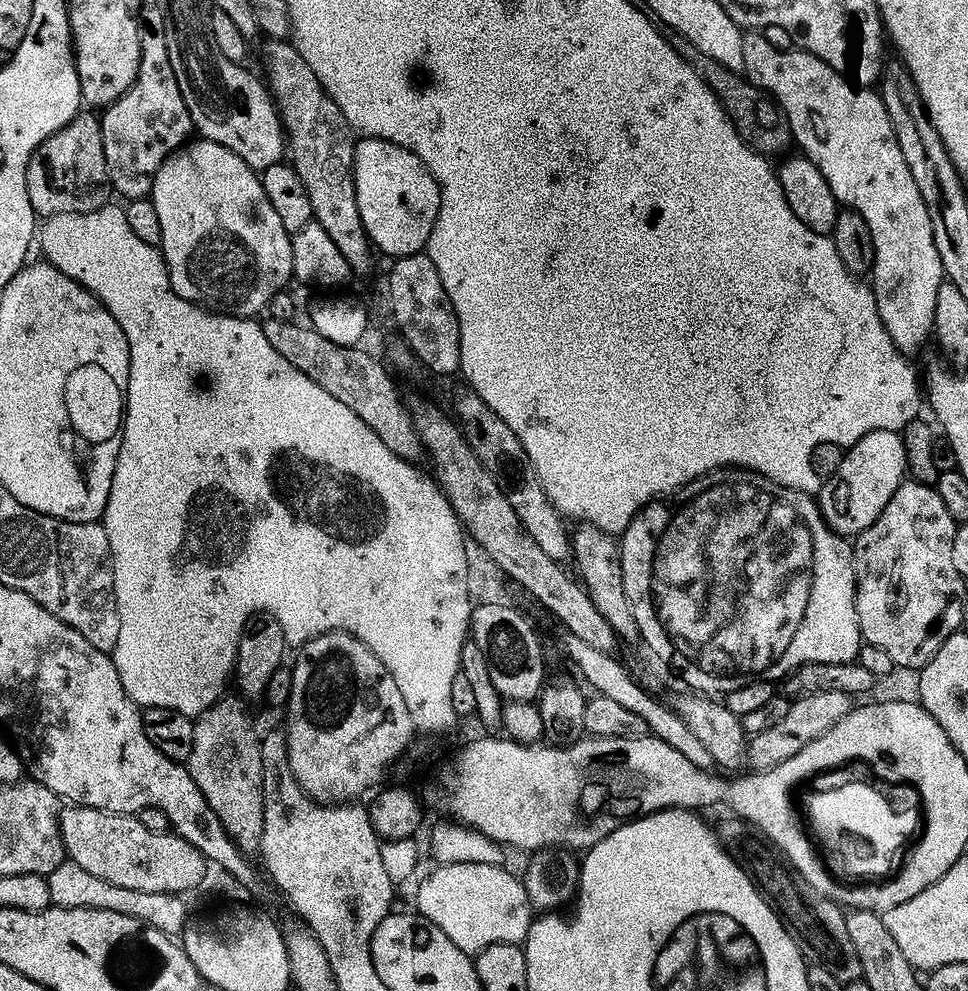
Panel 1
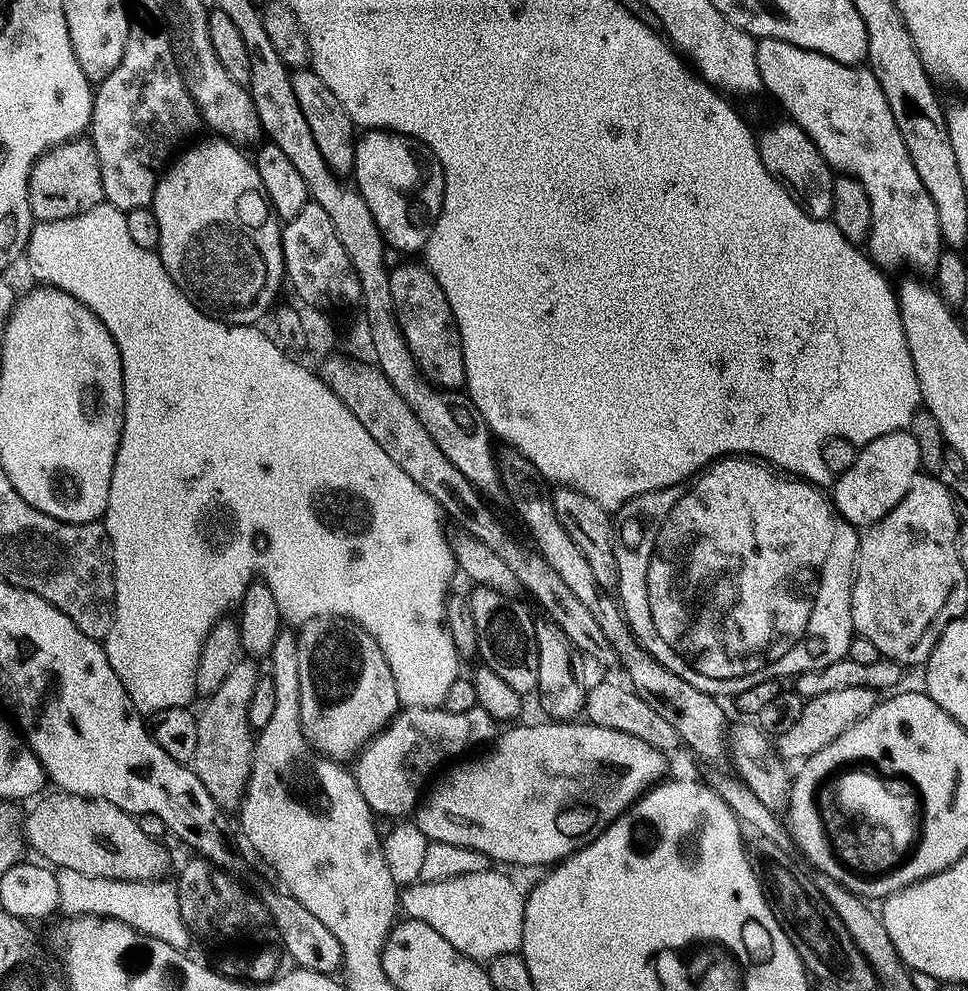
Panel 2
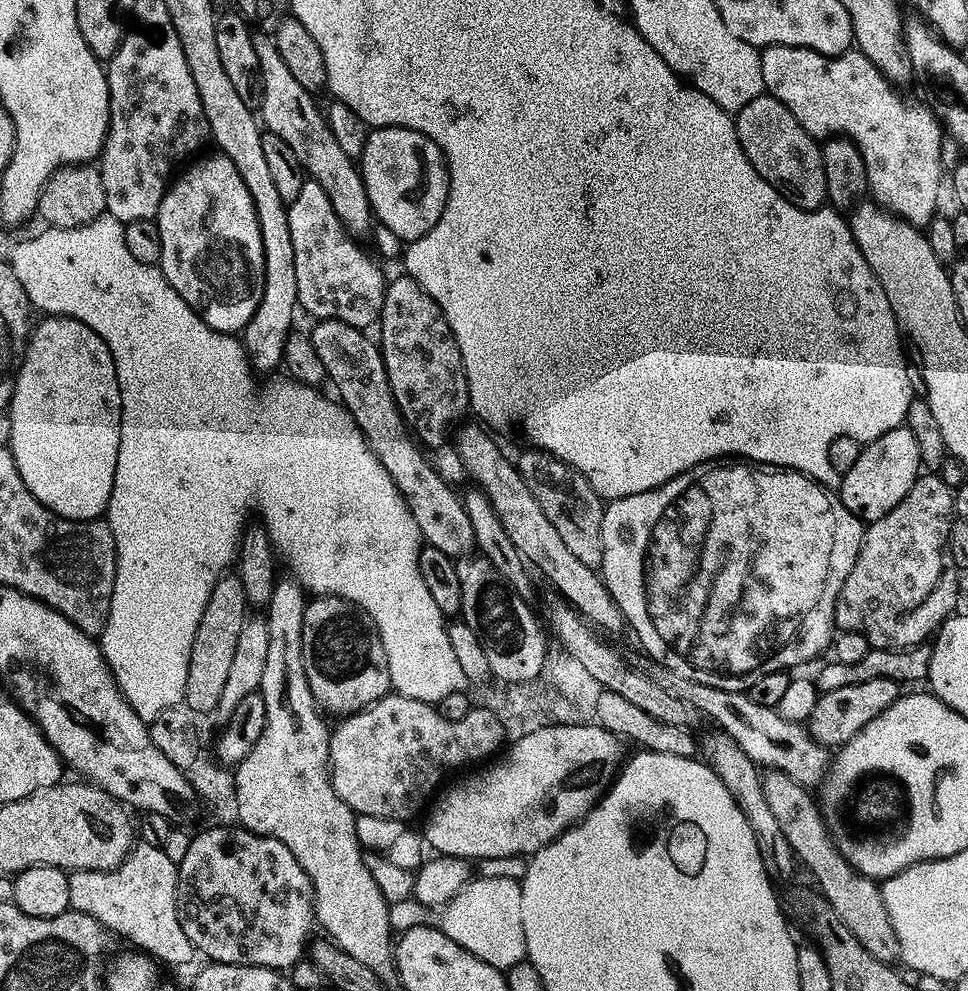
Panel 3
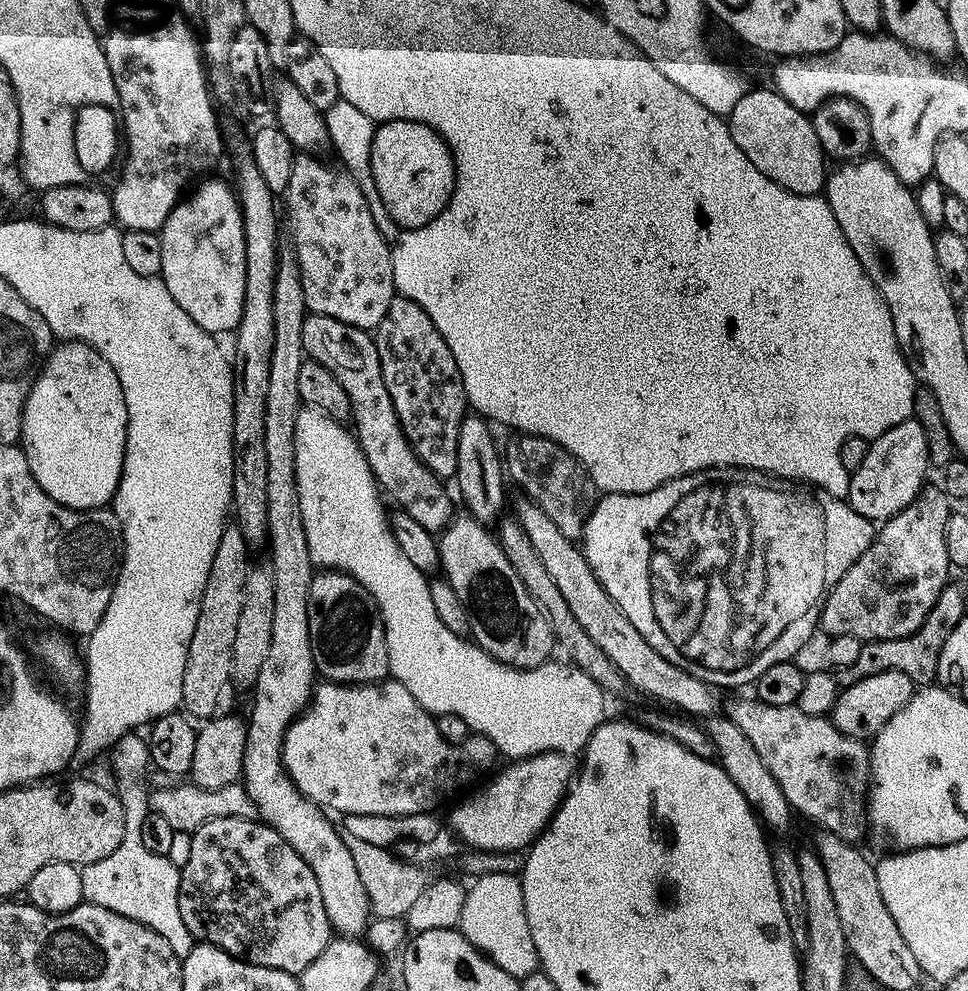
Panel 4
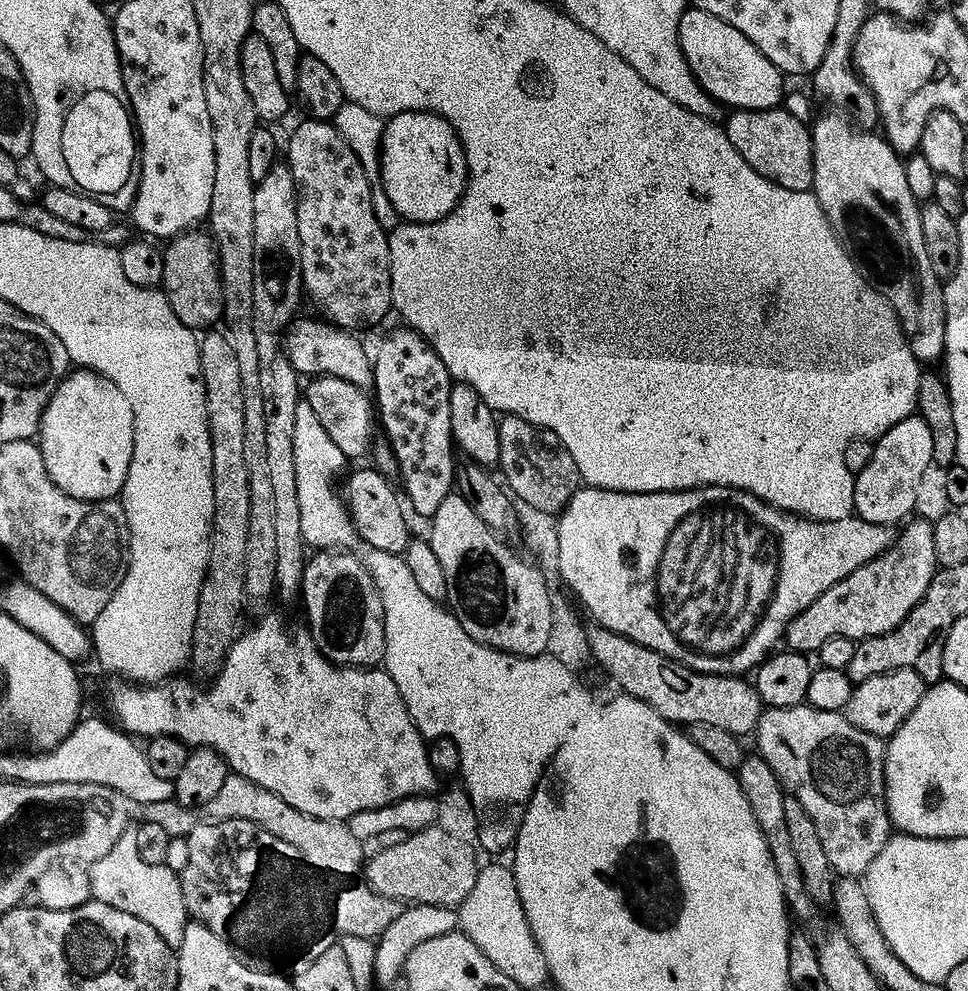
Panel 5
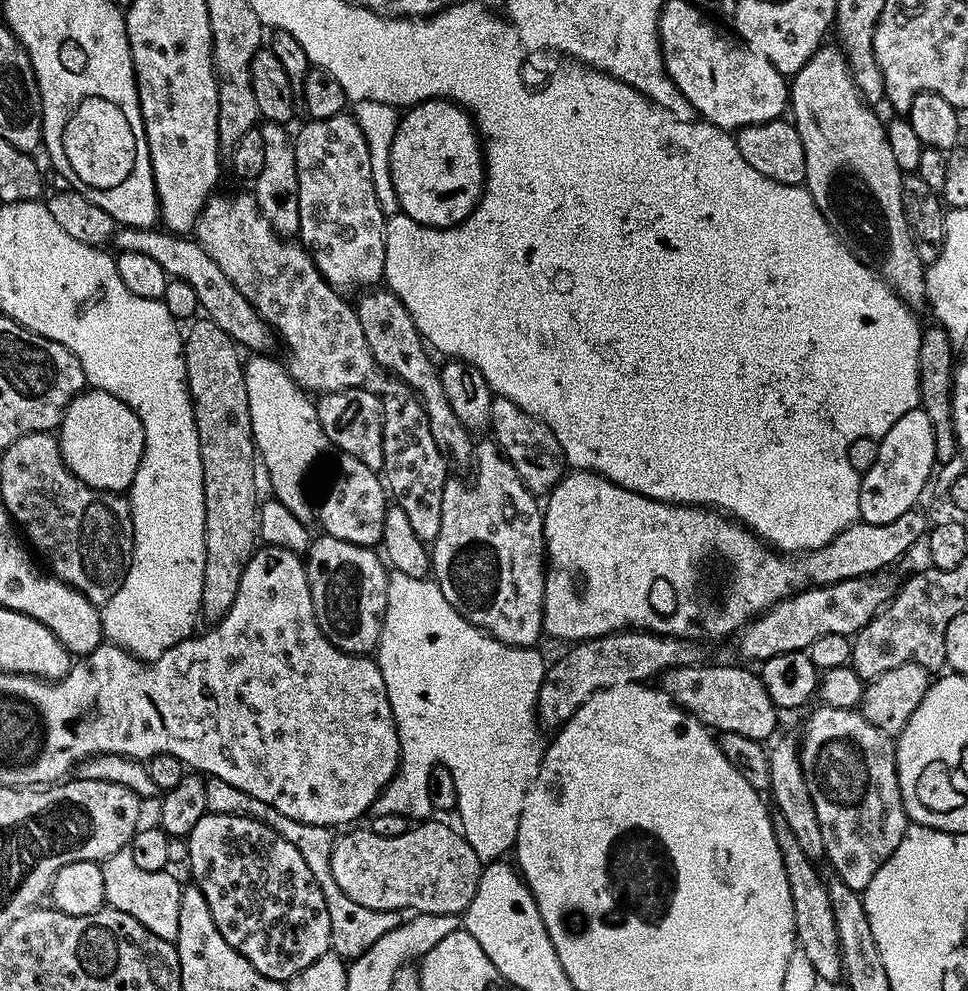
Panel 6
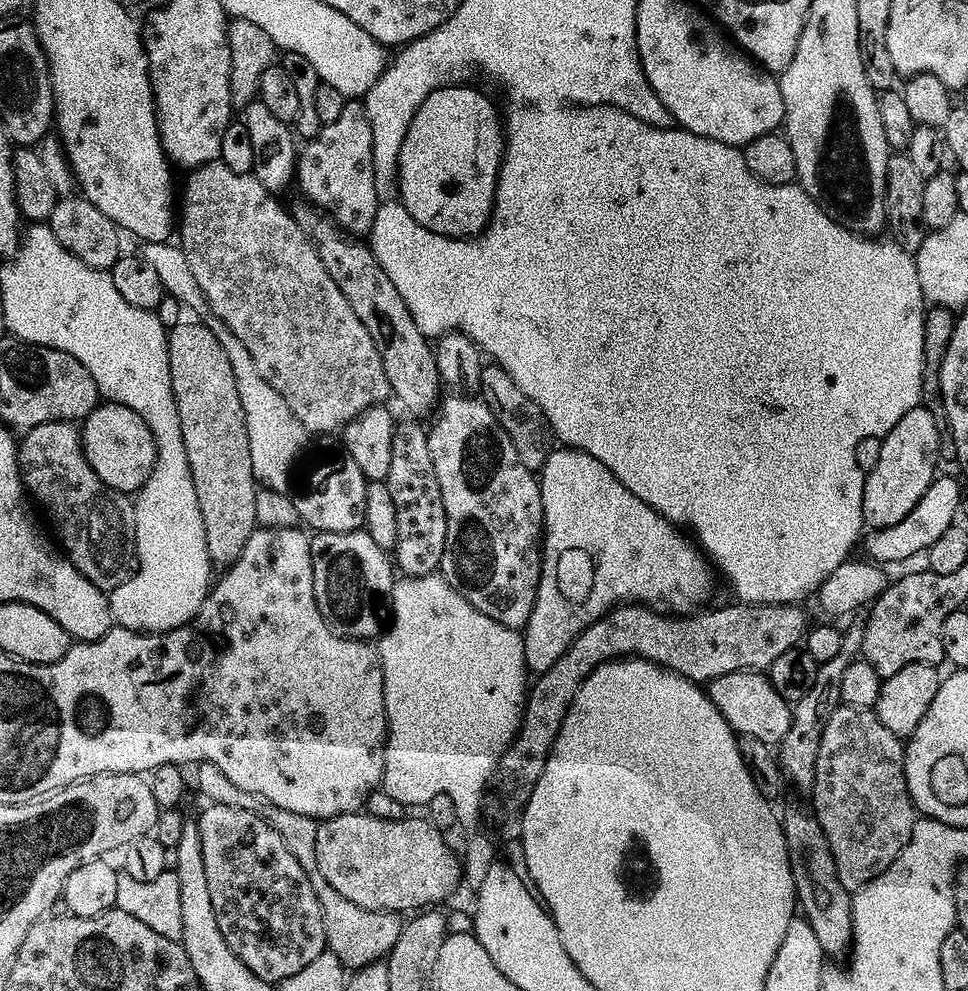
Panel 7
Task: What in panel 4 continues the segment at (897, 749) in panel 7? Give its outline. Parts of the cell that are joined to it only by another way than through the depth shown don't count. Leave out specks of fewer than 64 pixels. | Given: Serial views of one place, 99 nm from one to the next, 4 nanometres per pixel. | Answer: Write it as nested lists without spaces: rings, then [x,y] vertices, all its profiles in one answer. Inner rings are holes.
[[[757,698],[736,700],[726,715],[750,738],[762,762],[778,778],[793,813],[813,820],[817,829],[842,840],[860,842],[866,832],[866,801],[870,796],[872,761],[865,741],[855,740],[832,724],[828,716],[802,714],[795,706],[770,706]]]

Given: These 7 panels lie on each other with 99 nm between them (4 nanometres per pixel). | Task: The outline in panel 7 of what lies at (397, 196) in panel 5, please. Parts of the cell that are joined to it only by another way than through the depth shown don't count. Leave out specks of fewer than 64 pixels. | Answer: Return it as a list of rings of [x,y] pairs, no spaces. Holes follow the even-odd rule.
[[[464,82],[447,84],[444,88],[434,90],[422,102],[422,106],[416,108],[414,118],[410,122],[410,130],[406,130],[406,138],[402,140],[402,150],[398,154],[398,178],[400,179],[399,203],[404,205],[414,222],[426,226],[426,230],[434,230],[434,234],[443,236],[455,236],[457,238],[471,238],[480,235],[488,225],[488,220],[492,217],[492,207],[496,198],[496,179],[500,173],[500,163],[504,160],[504,126],[502,116],[496,113],[496,108],[492,105],[492,100],[484,92],[479,92],[476,88],[467,88],[469,85]]]

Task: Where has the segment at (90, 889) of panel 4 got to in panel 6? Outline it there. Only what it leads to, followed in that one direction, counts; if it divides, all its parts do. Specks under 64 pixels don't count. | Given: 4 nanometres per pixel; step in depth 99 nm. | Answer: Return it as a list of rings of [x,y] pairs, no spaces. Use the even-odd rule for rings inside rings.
[[[121,850],[100,864],[102,882],[106,886],[104,895],[107,907],[117,908],[120,912],[138,918],[158,938],[175,941],[178,938],[178,912],[180,910],[181,881],[176,881],[168,870],[151,872],[142,870],[134,862],[131,850]]]

